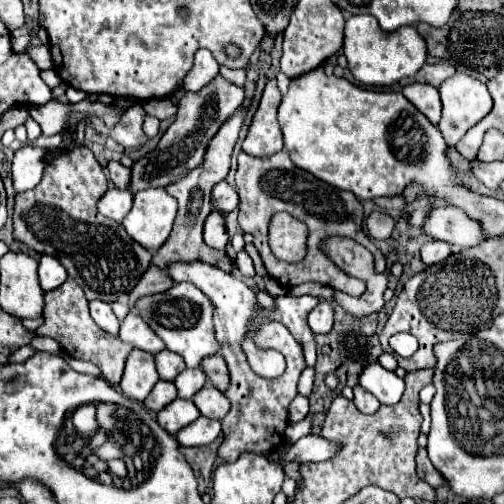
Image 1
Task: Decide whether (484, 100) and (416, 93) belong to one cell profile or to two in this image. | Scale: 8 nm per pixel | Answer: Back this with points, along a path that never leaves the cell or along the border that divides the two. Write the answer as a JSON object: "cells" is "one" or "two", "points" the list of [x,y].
{"cells":"two","points":[[438,125],[441,118],[441,111],[443,108],[439,89]]}

